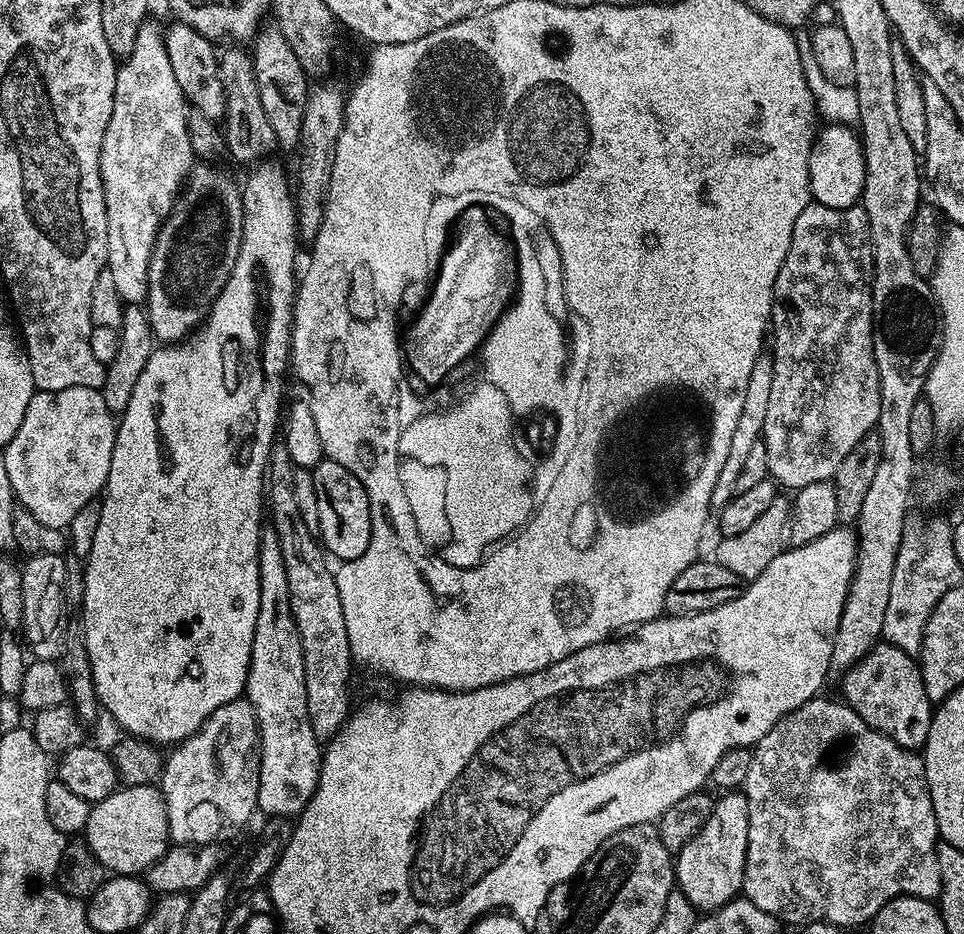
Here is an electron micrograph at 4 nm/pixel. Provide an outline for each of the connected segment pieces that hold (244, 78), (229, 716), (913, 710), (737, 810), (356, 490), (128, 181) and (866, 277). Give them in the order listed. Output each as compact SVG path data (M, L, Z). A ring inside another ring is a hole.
M228 46L219 53L220 77L226 90L226 110L222 121L222 131L227 155L233 156L240 164L255 165L269 159L272 151L277 151L278 145L274 138L274 129L266 118L266 109L262 106L262 97L258 95L258 82L254 74L251 55L244 52L243 47Z
M246 698L232 700L226 706L214 710L214 714L206 718L196 733L167 753L158 787L166 802L169 841L172 844L220 844L238 835L247 826L252 811L257 811L259 785L260 727L254 706L250 706Z
M877 642L843 673L844 696L848 707L854 709L874 730L886 734L898 746L923 749L930 734L934 702L926 694L917 661L898 646Z
M728 790L715 797L712 805L710 818L706 818L706 826L682 846L682 850L675 853L674 867L676 869L675 887L701 913L707 914L716 908L726 906L726 902L737 899L741 895L744 887L744 871L746 870L746 846L748 845L748 835L750 834L750 810L748 809L748 799L743 791Z
M329 458L319 460L315 468L311 469L311 473L318 498L318 539L325 553L329 557L337 556L340 562L362 558L362 554L366 554L366 546L370 546L372 537L370 498L362 482L358 482L358 478L354 478L354 474L350 474L350 470L342 466L342 462L334 462Z
M145 22L138 30L134 41L134 48L128 56L123 57L122 63L116 70L116 89L114 90L114 110L110 114L110 126L106 126L106 134L102 138L100 147L100 177L106 198L106 234L108 235L108 263L106 271L114 278L114 286L123 298L125 305L143 305L148 294L148 267L152 257L152 247L156 245L156 235L160 232L160 225L168 219L174 209L174 201L181 195L186 181L194 167L194 153L192 139L188 133L188 114L190 105L182 94L182 86L178 86L178 78L174 78L174 66L170 64L170 54L166 54L164 45L165 29L159 28L152 22Z
M810 202L802 214L798 214L798 222L794 222L794 234L790 234L790 250L786 250L786 262L782 262L782 270L778 270L778 278L774 282L772 295L772 319L770 321L770 355L774 382L770 385L770 407L766 410L764 435L766 458L770 461L768 474L777 485L784 484L789 490L802 486L810 486L810 482L832 480L838 466L842 466L842 458L862 442L867 432L875 429L880 409L880 379L878 366L874 362L872 349L872 239L868 229L868 219L863 206L851 208L831 208Z

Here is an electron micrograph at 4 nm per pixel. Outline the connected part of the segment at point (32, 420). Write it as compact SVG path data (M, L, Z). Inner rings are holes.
M70 386L70 390L33 392L18 434L2 450L17 505L34 514L42 526L67 529L74 514L104 492L117 423L98 388Z

